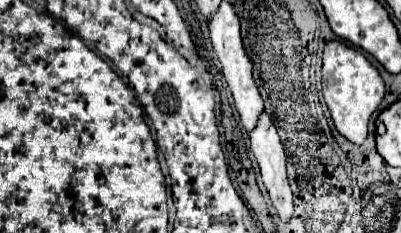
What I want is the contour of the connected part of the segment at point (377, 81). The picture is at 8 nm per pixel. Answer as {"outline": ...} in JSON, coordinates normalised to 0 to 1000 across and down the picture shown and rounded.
{"outline":[[[833,167],[813,185],[803,236],[803,356],[808,356],[808,433],[823,468],[838,562],[883,622],[903,622],[918,579],[923,494],[958,425],[958,348],[943,296],[883,202],[868,202],[858,176]]]}

